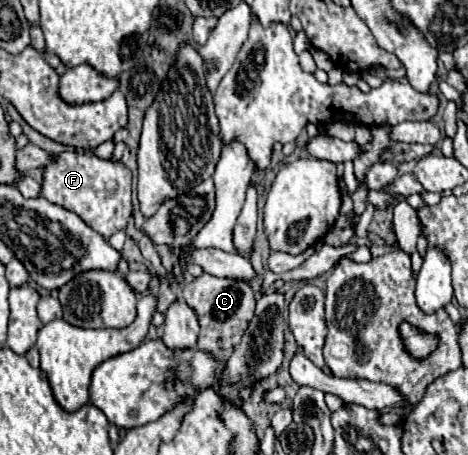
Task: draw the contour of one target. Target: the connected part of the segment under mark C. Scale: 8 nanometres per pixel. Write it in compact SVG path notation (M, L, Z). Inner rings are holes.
M206 272L188 282L182 290L182 296L188 302L188 306L198 314L200 320L198 348L206 352L218 352L222 348L234 348L236 344L240 344L242 334L246 332L256 310L256 292L252 290L250 282L218 278Z

